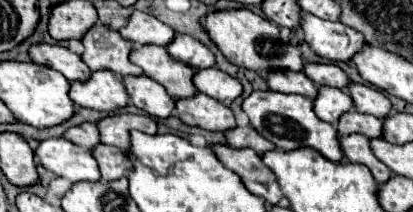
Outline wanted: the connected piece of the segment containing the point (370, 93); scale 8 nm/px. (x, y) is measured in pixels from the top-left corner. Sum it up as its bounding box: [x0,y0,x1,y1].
[348,84,392,120]

